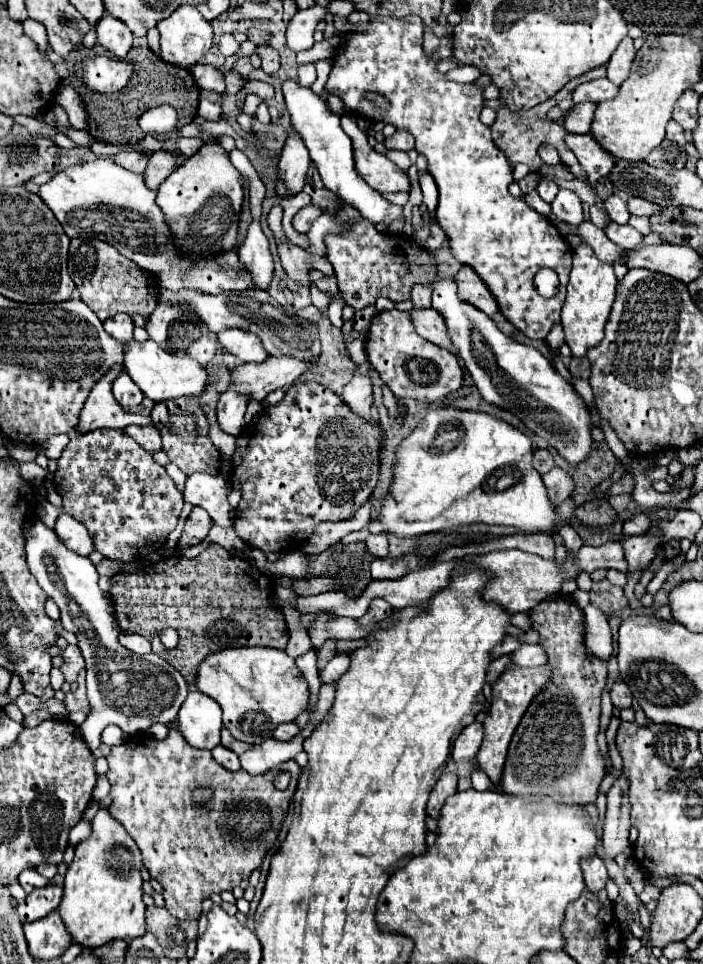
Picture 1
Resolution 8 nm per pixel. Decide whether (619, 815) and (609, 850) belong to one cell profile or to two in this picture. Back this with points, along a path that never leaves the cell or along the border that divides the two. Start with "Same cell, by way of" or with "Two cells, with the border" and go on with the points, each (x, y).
Same cell, by way of (612, 830)

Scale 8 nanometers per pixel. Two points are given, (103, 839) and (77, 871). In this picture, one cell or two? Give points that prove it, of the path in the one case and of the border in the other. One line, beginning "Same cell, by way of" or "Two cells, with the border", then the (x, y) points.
Same cell, by way of (89, 859)

